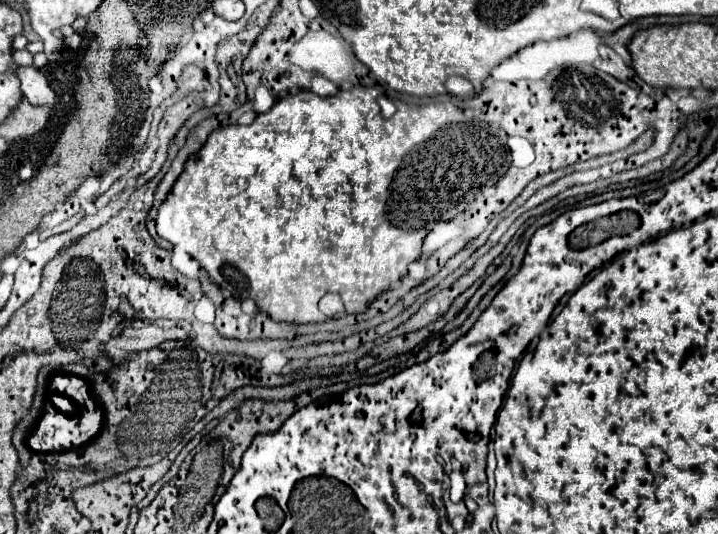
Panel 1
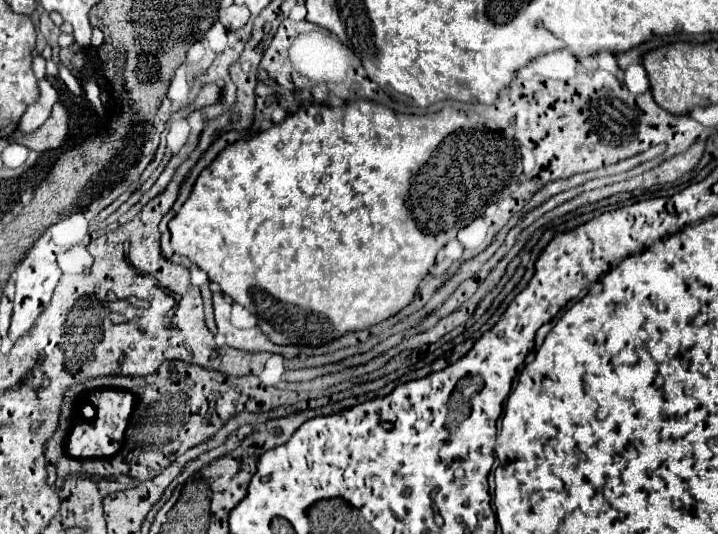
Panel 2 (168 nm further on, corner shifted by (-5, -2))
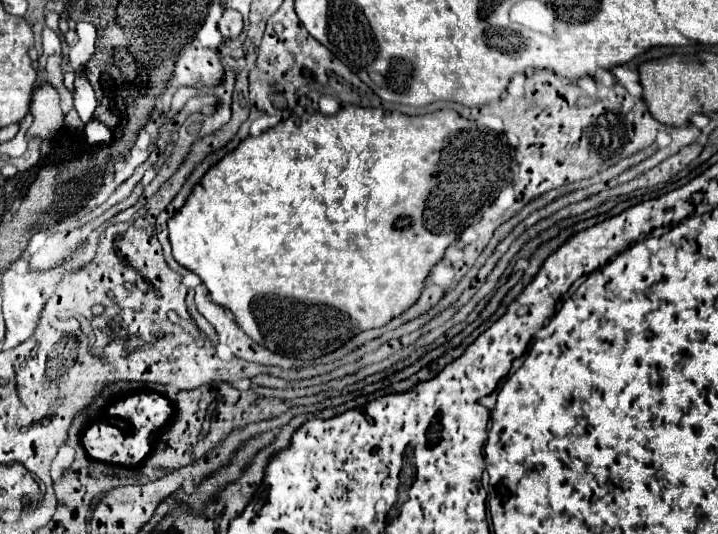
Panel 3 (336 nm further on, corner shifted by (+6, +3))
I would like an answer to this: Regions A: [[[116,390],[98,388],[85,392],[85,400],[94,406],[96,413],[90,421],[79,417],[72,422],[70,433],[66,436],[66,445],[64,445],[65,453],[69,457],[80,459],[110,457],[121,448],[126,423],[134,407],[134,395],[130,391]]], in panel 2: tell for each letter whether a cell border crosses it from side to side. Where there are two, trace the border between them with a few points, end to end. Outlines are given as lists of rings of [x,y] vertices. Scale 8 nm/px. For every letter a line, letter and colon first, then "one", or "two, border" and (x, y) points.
A: one

